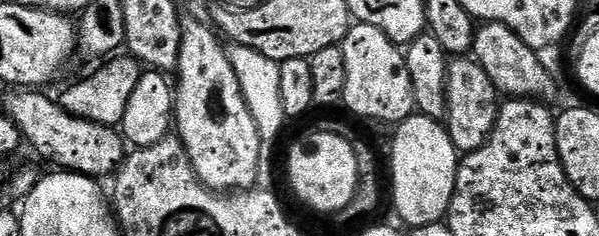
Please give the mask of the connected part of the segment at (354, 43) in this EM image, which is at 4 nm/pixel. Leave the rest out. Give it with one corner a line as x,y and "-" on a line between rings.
354,22
339,45
347,64
347,89
343,107
361,119
378,119
381,123
399,125
414,114
413,86
407,73
402,48
375,25

